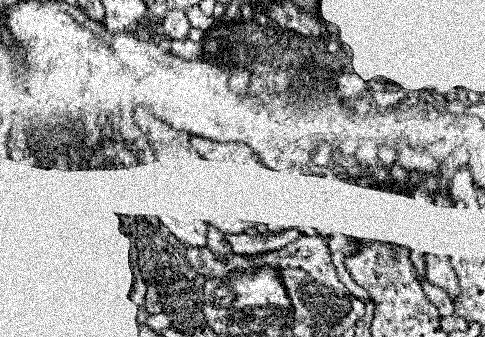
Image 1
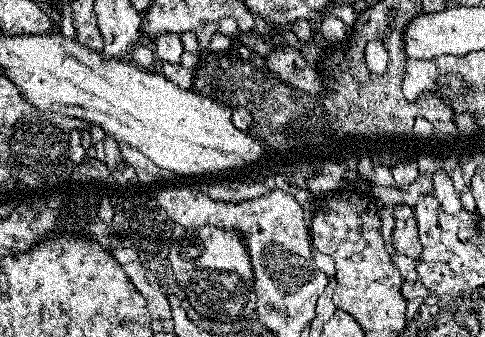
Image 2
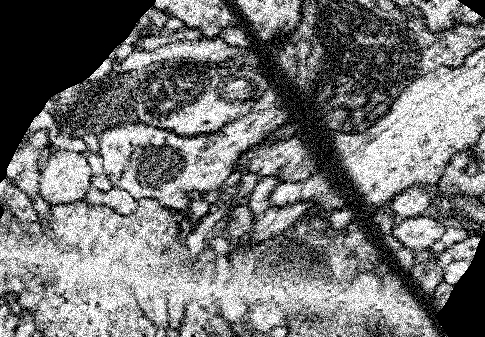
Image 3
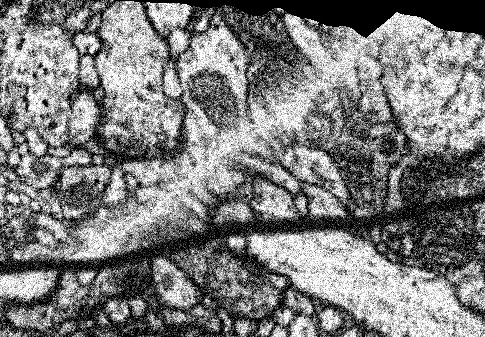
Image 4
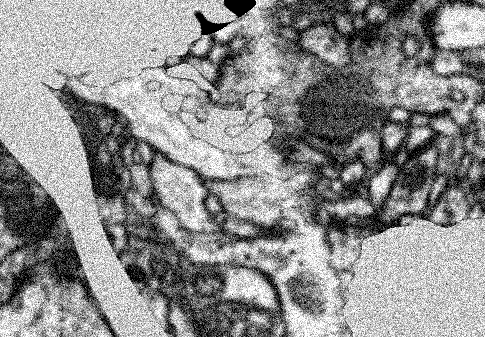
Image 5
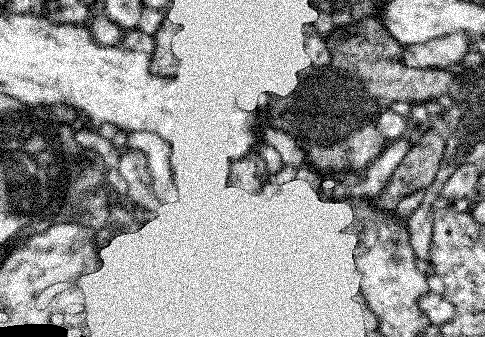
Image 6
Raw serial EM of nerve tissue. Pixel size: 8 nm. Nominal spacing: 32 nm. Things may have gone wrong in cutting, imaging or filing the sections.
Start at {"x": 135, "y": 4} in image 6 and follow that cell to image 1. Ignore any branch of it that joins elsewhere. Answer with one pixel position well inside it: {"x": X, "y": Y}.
{"x": 177, "y": 26}

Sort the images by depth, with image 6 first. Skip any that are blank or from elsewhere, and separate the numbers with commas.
6, 3, 5, 4, 2, 1

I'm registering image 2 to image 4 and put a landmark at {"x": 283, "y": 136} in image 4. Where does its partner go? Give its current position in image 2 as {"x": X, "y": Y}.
{"x": 220, "y": 228}

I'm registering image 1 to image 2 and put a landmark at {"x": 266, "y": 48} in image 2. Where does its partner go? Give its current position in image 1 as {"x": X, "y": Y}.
{"x": 262, "y": 1}

